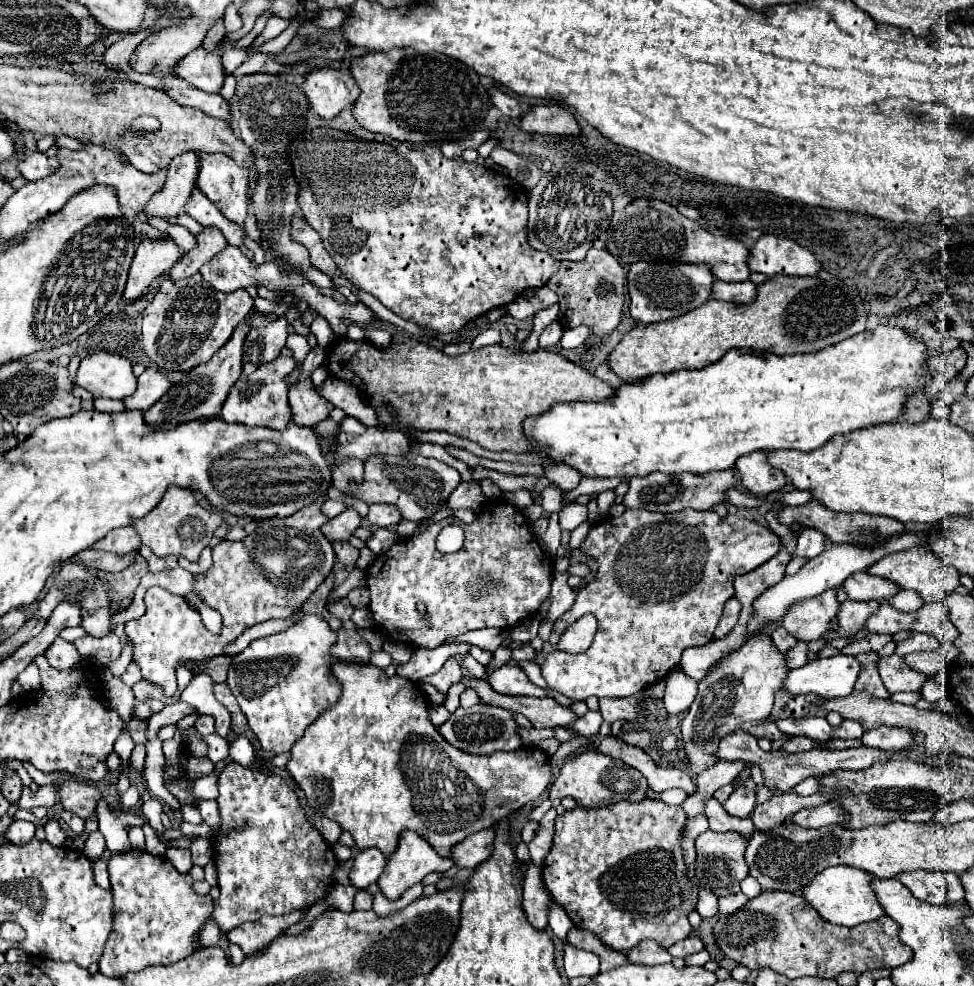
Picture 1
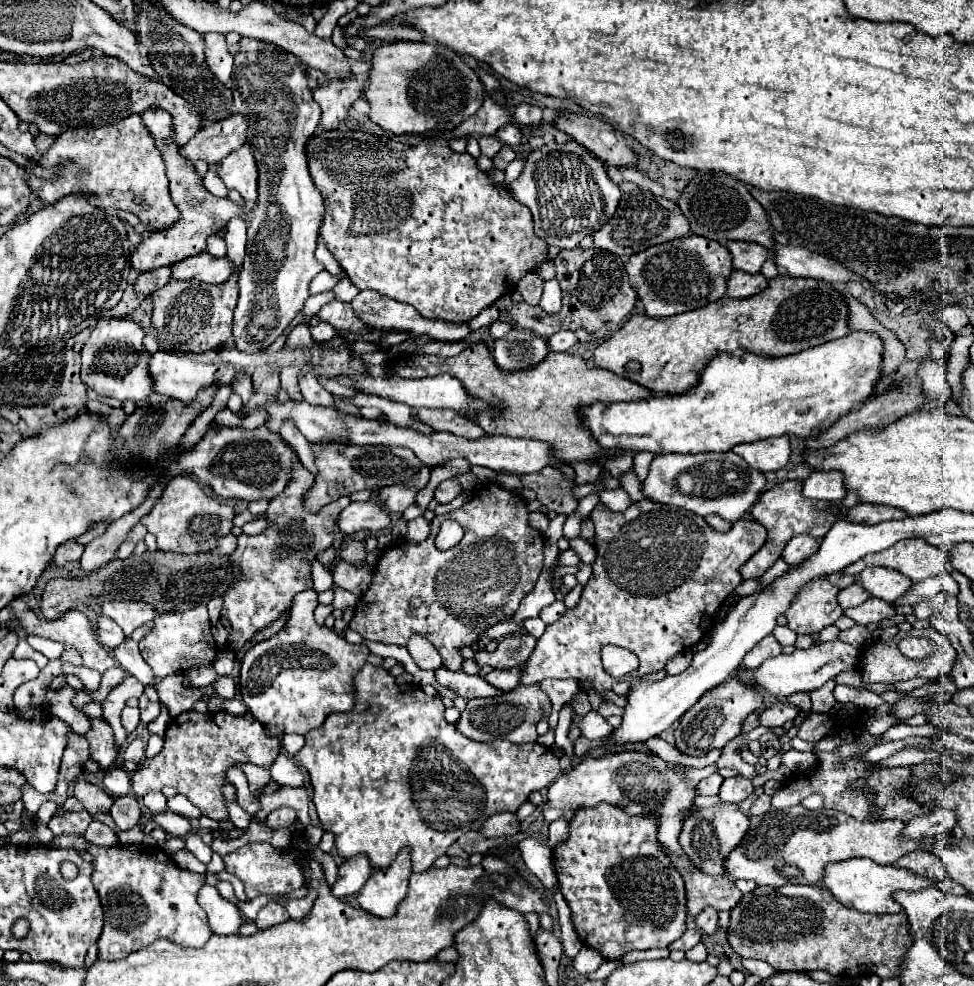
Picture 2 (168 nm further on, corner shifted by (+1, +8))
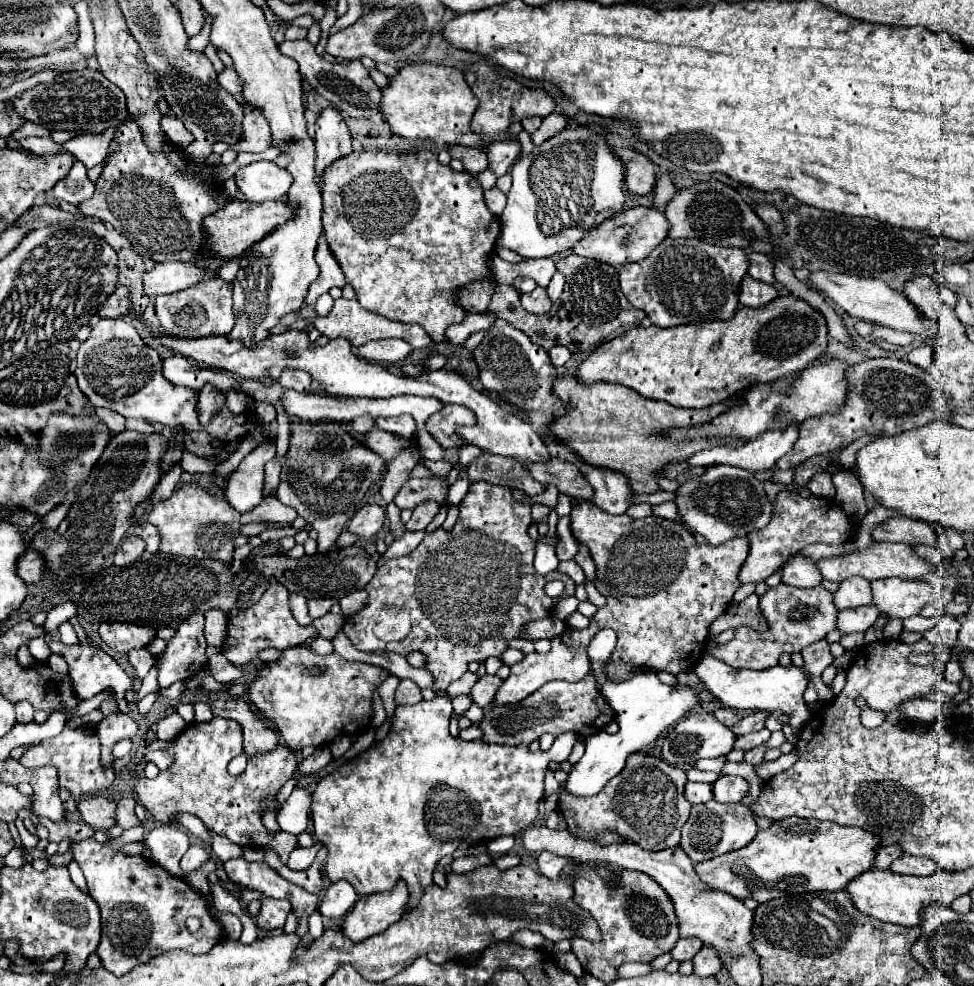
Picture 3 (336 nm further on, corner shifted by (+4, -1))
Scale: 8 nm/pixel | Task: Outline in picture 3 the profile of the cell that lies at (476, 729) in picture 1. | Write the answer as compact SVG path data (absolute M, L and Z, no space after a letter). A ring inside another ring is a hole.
M589 675L577 683L551 681L519 703L493 705L493 709L485 711L483 721L477 727L483 731L481 737L483 743L517 747L517 745L533 743L543 733L551 733L557 737L565 731L575 731L577 735L587 737L591 733L601 731L611 721L613 721L611 707L607 705L607 701L603 701L603 695L595 685L595 677Z

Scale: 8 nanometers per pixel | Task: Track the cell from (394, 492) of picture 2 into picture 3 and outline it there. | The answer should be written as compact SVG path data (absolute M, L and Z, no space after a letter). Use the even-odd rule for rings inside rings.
M411 479L399 493L397 497L393 499L393 503L399 507L399 509L415 509L419 503L427 501L427 499L435 499L439 503L445 501L445 495L447 495L447 481L443 479Z

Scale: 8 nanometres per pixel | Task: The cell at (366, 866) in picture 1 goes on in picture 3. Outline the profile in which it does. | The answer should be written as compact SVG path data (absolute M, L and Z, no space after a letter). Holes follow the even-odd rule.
M347 881L331 883L319 901L319 911L323 917L343 917L351 911L353 903L357 901L357 893Z

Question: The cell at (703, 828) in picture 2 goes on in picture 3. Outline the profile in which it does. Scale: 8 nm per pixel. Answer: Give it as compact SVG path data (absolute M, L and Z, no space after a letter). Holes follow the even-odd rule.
M709 801L703 805L693 805L691 815L689 815L687 823L683 825L683 837L681 837L679 845L693 863L701 863L701 861L709 861L723 853L745 847L755 837L757 829L759 827L753 821L751 809L745 807L743 803L721 805L717 801Z

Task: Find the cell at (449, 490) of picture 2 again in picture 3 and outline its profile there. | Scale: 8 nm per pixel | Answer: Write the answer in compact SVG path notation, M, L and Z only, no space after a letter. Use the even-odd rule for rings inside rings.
M429 499L429 501L417 505L417 507L413 509L413 517L411 517L411 521L409 521L405 527L407 527L409 531L425 529L425 527L433 521L433 517L439 513L439 509L441 509L439 503L433 501L433 499Z

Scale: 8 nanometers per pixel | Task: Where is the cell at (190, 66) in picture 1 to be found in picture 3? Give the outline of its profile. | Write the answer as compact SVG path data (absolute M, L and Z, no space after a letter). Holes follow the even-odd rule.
M225 67L225 69L217 75L217 81L219 81L219 85L221 85L227 93L231 93L231 95L239 95L239 93L241 93L241 89L239 89L239 77L237 77L237 73L235 73L233 69Z

